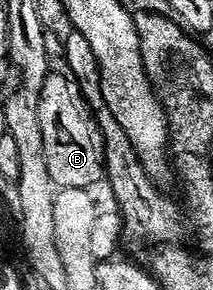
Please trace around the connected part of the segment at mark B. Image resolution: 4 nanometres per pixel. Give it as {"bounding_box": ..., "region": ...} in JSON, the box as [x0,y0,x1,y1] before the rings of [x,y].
{"bounding_box":[39,72,105,189],"region":[[[49,72],[39,99],[39,128],[43,130],[43,155],[54,186],[89,189],[105,174],[104,138],[88,101],[71,75]]]}

